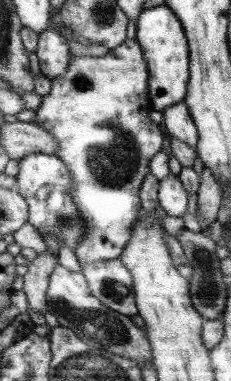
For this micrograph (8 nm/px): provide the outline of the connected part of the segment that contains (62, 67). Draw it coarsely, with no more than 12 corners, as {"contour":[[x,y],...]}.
{"contour":[[49,27],[39,35],[35,53],[41,73],[52,81],[71,62],[67,39]]}

